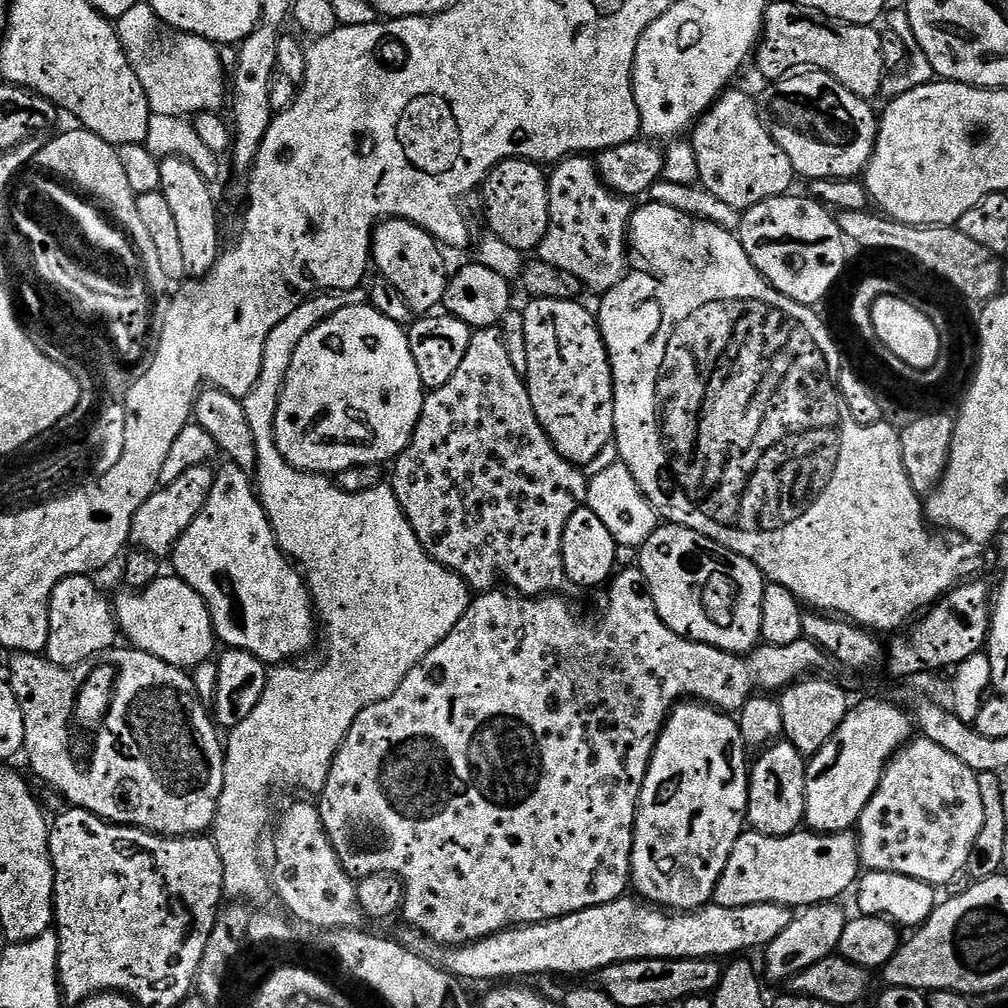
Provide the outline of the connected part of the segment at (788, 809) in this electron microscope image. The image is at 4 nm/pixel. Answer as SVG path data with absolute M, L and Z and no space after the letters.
M777 742L755 757L748 778L747 823L751 831L767 836L788 836L805 823L806 810L806 757L792 744Z

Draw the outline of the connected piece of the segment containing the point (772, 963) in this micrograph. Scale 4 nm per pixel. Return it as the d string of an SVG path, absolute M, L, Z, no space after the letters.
M829 902L826 904L813 904L811 908L805 908L803 910L797 911L795 913L794 919L790 922L790 926L786 926L786 930L782 930L782 934L778 934L778 938L774 938L774 942L770 942L767 946L766 951L763 953L763 956L765 955L764 956L764 968L765 969L763 968L763 971L766 973L766 976L767 976L766 971L768 971L768 976L772 980L784 980L784 982L791 982L794 979L794 977L796 977L798 974L802 974L802 970L810 970L810 966L814 966L814 962L822 962L823 960L829 959L829 957L831 957L833 955L833 953L835 953L837 951L837 949L839 949L840 943L842 942L842 930L846 927L846 925L849 922L849 917L847 915L844 916L843 910L839 908L840 906L841 905L839 903Z

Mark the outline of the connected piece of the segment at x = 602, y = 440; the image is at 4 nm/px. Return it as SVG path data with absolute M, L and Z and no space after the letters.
M534 300L527 301L528 308L523 309L524 325L526 326L526 351L527 351L527 367L526 383L528 385L528 393L530 394L530 402L534 406L534 414L538 414L538 422L542 422L542 426L546 430L546 434L550 438L550 442L558 450L558 454L562 454L562 458L566 458L570 463L577 466L588 466L591 460L596 460L604 452L604 447L611 445L614 440L616 427L614 426L614 386L612 385L612 367L608 361L608 351L604 345L604 339L600 333L600 326L597 317L588 308L583 308L580 302L576 300Z

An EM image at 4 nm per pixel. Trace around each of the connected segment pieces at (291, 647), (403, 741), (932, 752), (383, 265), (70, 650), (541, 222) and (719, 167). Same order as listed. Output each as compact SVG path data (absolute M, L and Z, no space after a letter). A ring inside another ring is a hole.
M224 462L224 465L219 465L217 474L216 474L216 481L214 482L214 490L210 490L210 498L206 502L206 506L200 513L198 514L198 518L194 518L194 522L190 525L190 527L186 530L186 534L182 534L182 538L176 544L175 548L172 549L170 553L170 561L172 560L172 564L174 567L175 575L179 576L180 579L184 580L193 588L194 591L197 592L201 596L201 598L206 602L206 606L208 607L208 613L210 614L210 618L212 619L212 629L216 631L216 638L217 641L221 645L227 646L228 648L237 648L238 650L246 650L250 654L254 654L255 656L260 659L261 662L267 664L269 666L279 666L285 662L292 662L295 661L297 658L296 656L300 656L303 652L308 652L312 648L312 643L315 642L316 636L318 640L318 620L317 617L314 615L314 605L312 603L312 594L308 590L308 586L305 580L305 577L302 575L301 569L297 567L295 563L289 557L284 555L284 551L278 546L278 542L276 541L276 535L274 534L274 530L270 526L270 522L268 521L268 515L264 513L264 507L260 505L260 497L254 487L254 480L249 473L243 472L237 464L233 464L231 462Z
M639 566L630 568L621 567L619 571L613 575L610 583L607 585L608 601L604 604L604 613L597 620L587 620L584 616L575 616L572 613L572 604L568 600L563 600L560 594L545 594L542 596L521 596L512 590L493 590L491 592L479 593L469 603L468 608L462 614L462 618L458 622L458 626L454 626L454 630L450 630L450 634L446 634L446 638L442 638L442 642L438 642L438 646L434 646L434 650L430 650L430 654L426 654L426 658L422 658L422 662L418 662L410 670L410 674L406 674L406 678L398 686L398 690L394 690L394 694L390 694L390 698L386 698L382 702L374 702L370 706L366 706L362 710L362 714L358 714L358 718L354 718L354 726L350 726L350 730L346 734L346 738L342 742L342 746L338 750L338 754L334 758L334 762L330 766L330 774L323 792L318 796L318 807L320 817L324 823L326 834L330 838L330 842L337 850L344 848L352 848L352 853L341 853L340 861L344 863L344 868L354 878L363 878L365 876L373 876L373 874L382 874L383 872L395 874L404 881L404 906L402 909L402 917L412 928L417 928L421 933L421 937L432 941L436 946L459 946L462 944L473 944L487 936L493 936L499 932L505 932L507 928L519 928L526 924L545 924L547 920L557 920L563 916L569 916L575 912L581 912L587 908L594 906L602 906L606 902L614 902L621 899L625 895L624 891L629 891L630 881L632 879L632 843L634 842L634 830L636 829L636 807L640 804L640 791L644 785L644 779L648 773L648 767L652 761L652 752L656 749L656 743L660 737L660 732L664 729L664 724L668 721L668 716L677 704L681 703L685 698L695 698L701 704L710 704L713 708L718 708L722 712L729 714L739 713L744 703L752 699L763 689L765 693L776 694L781 690L790 687L797 680L807 677L809 674L816 674L821 671L826 654L818 645L809 640L799 640L798 642L790 642L790 646L770 646L761 643L747 654L737 654L727 652L721 648L715 648L709 644L700 644L697 640L687 640L684 636L674 634L674 630L670 630L670 626L666 626L666 622L662 622L662 618L656 613L656 607L651 596L648 595L648 583L642 574Z
M923 738L905 744L888 763L878 790L860 815L861 865L869 872L906 874L906 878L918 878L933 886L948 884L959 872L963 873L983 822L982 797L976 775L948 747L943 748Z
M382 220L372 234L371 263L383 279L398 286L402 298L410 302L413 313L428 314L444 303L450 267L444 261L441 245L424 228L408 220Z
M91 575L67 576L58 582L50 598L50 634L46 659L60 667L72 668L100 653L107 652L117 643L118 625L111 599L100 593Z
M509 158L495 164L482 185L487 231L521 254L532 254L539 249L550 222L548 176L540 168L543 167L539 163L530 160Z
M725 91L695 121L690 147L698 162L699 183L703 188L714 194L714 198L722 198L726 206L747 210L775 196L791 193L792 179L797 179L798 173L762 122L757 101L744 92L732 91Z

